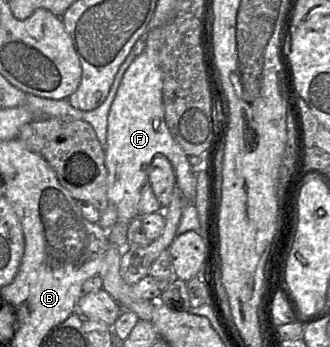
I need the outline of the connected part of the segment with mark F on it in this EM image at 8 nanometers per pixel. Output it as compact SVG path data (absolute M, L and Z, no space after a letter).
M163 27L149 32L143 52L136 57L123 75L108 115L107 142L104 151L107 169L107 196L109 203L113 203L117 208L118 221L123 223L129 223L133 218L139 217L138 203L141 188L148 181L149 167L157 154L166 156L171 162L175 172L176 185L182 195L189 202L193 202L196 196L196 174L188 161L188 156L175 142L165 122L162 72L158 66L162 34Z

